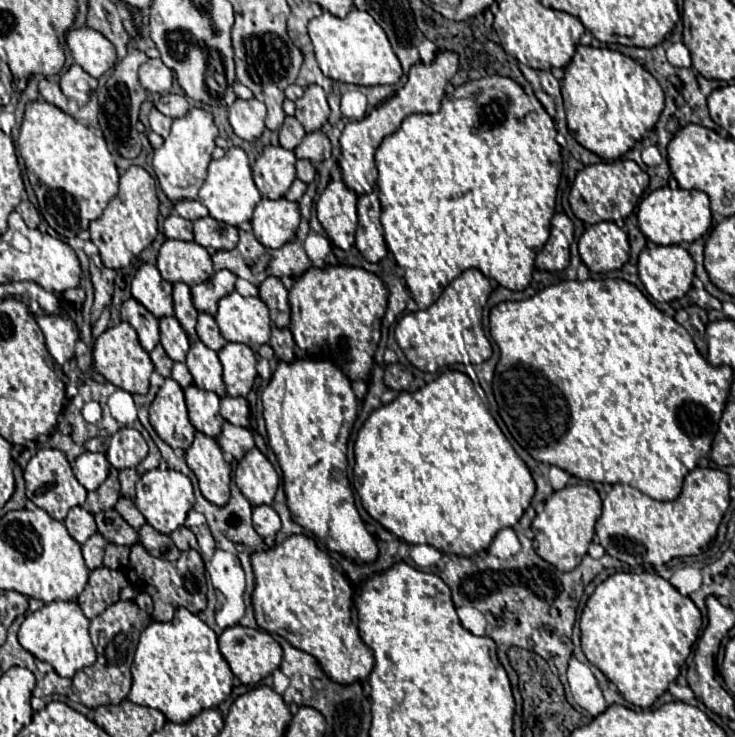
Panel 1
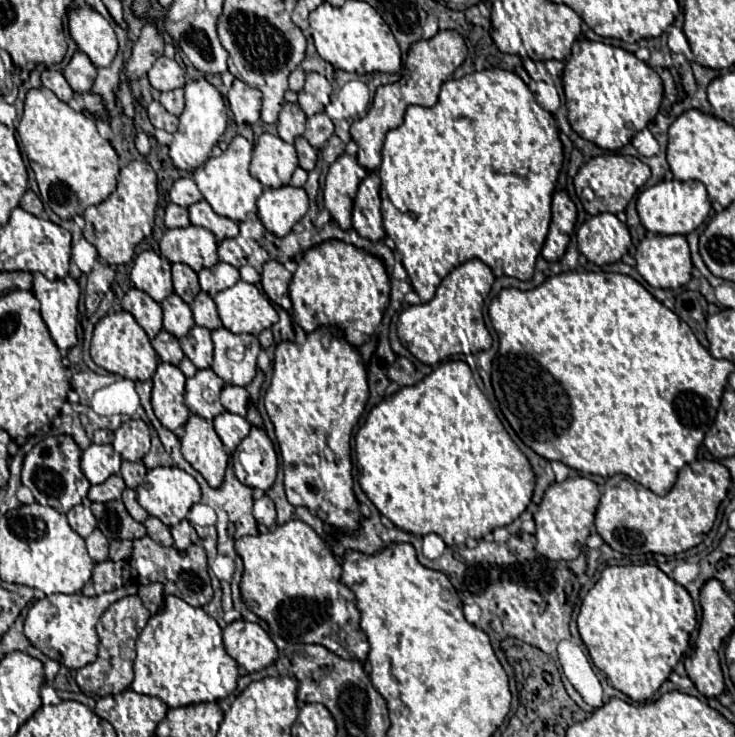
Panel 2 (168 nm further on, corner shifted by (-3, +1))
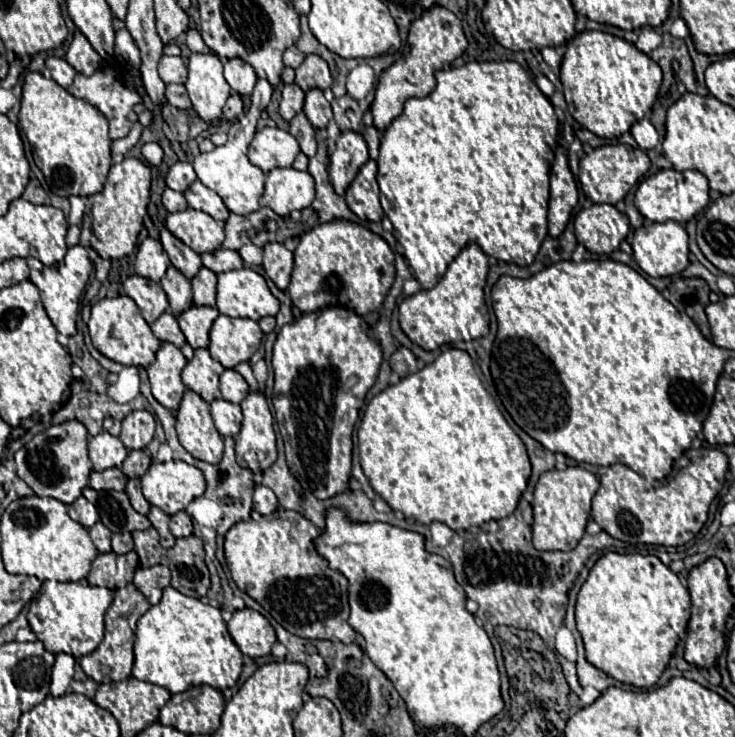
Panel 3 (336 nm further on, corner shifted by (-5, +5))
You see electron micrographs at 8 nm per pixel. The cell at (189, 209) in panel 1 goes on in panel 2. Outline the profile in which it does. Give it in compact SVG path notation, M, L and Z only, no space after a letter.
M181 177L173 183L173 189L171 189L171 201L183 209L189 209L191 205L203 201L203 195L199 193L195 181L191 177Z

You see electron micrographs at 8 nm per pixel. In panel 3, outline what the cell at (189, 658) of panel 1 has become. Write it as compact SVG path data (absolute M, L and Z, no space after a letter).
M165 587L161 601L153 605L145 615L139 617L135 635L137 639L135 639L133 677L147 681L147 683L161 685L169 689L171 693L183 693L195 685L211 685L223 691L227 687L233 687L241 675L243 655L227 631L227 623L221 617L221 609L211 607L209 603L203 603L197 597L181 595L173 587Z

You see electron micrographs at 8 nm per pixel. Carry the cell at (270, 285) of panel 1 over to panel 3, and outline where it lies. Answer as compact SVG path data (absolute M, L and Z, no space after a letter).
M267 243L263 269L279 289L287 289L293 271L293 253L283 243Z

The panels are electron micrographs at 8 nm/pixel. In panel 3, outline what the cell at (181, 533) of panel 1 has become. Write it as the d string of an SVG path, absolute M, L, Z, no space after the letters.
M179 511L175 515L171 515L171 523L169 523L169 531L175 537L189 537L193 533L193 521L185 511Z

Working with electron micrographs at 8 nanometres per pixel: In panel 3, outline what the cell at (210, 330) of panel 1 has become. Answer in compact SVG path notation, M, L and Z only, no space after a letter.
M201 267L199 273L191 279L193 285L193 303L195 305L215 305L215 285L217 285L217 275Z

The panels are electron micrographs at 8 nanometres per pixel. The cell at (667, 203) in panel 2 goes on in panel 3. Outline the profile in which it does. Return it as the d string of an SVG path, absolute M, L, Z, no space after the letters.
M661 169L655 175L645 177L635 191L635 207L639 213L651 221L673 219L677 223L687 223L709 203L709 185L707 177L701 171L689 169L685 173L675 169Z

